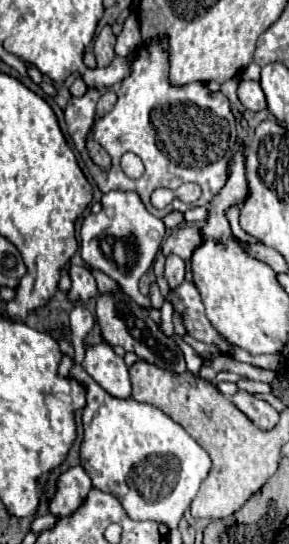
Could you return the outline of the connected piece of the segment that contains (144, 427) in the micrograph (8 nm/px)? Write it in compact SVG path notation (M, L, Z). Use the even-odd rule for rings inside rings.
M75 306L71 312L75 364L71 378L79 380L87 390L87 406L83 408L83 444L79 448L81 466L91 478L93 486L115 494L133 520L155 520L171 528L177 526L183 512L195 498L201 482L209 474L211 460L205 448L195 442L181 424L175 424L159 408L137 402L133 398L115 398L107 394L87 372L83 370L83 338L93 328L93 314Z

